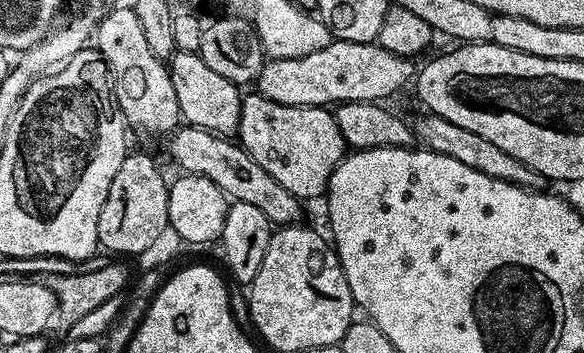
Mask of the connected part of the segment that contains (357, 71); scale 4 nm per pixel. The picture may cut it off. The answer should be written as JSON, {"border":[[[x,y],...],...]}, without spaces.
{"border":[[[331,40],[320,51],[296,59],[271,58],[258,73],[257,93],[276,104],[333,107],[340,102],[376,102],[396,93],[416,74],[415,63],[388,52],[374,42]]]}

